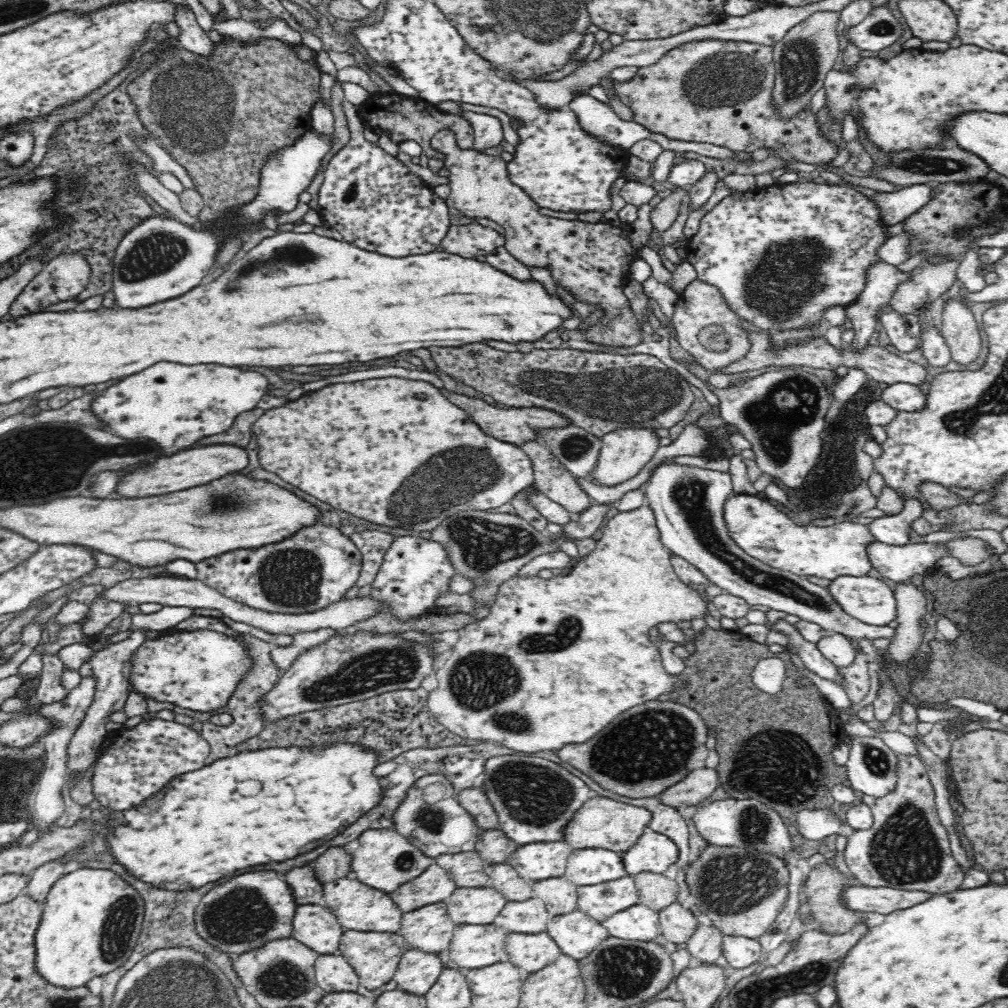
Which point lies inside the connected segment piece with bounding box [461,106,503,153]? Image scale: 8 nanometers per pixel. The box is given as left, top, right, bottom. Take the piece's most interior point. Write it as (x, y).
(487, 130)

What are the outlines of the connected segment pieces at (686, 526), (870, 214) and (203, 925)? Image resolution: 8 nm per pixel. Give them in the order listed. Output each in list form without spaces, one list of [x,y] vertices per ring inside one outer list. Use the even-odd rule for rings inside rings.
[[[664,458],[645,479],[649,481],[645,492],[646,504],[654,511],[662,543],[669,553],[690,562],[716,586],[743,598],[750,606],[761,604],[778,613],[794,614],[804,621],[820,625],[829,633],[842,634],[846,638],[892,639],[896,635],[896,629],[890,626],[859,622],[844,612],[828,588],[820,587],[804,576],[759,563],[732,541],[724,523],[726,500],[734,494],[729,472],[679,465]]]
[[[813,181],[796,183],[779,183],[766,187],[756,187],[744,192],[736,192],[723,198],[712,210],[701,218],[698,232],[688,240],[685,249],[687,261],[697,270],[697,278],[702,282],[718,288],[720,294],[726,299],[728,306],[740,318],[748,320],[750,324],[758,326],[760,330],[782,332],[792,328],[810,328],[822,320],[824,310],[830,306],[850,306],[854,304],[867,284],[866,272],[870,264],[880,262],[878,248],[888,240],[886,224],[880,219],[880,207],[866,194],[854,189],[853,186],[820,184]]]
[[[248,872],[242,874],[224,886],[212,888],[205,894],[196,908],[196,928],[197,933],[208,944],[220,949],[222,954],[235,957],[243,952],[261,947],[266,942],[276,939],[285,939],[291,936],[293,927],[293,916],[295,915],[297,904],[290,892],[288,884],[278,878],[276,872]]]

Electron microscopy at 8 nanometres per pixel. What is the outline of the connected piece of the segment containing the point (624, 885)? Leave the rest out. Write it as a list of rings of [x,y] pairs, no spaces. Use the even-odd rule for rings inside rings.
[[[630,875],[592,886],[577,887],[577,893],[577,909],[598,922],[639,903],[638,891]]]

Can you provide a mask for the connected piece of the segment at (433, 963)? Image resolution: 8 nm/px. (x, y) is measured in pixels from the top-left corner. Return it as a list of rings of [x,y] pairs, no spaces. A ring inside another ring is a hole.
[[[408,950],[401,958],[394,974],[397,989],[410,994],[427,994],[444,969],[438,955]]]

